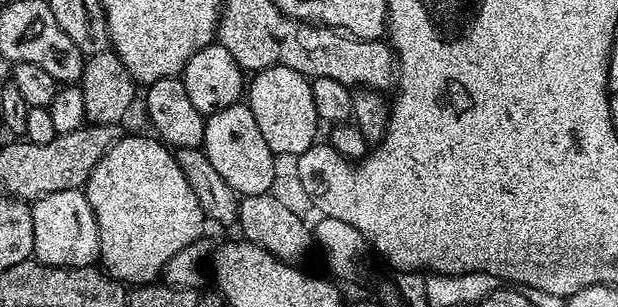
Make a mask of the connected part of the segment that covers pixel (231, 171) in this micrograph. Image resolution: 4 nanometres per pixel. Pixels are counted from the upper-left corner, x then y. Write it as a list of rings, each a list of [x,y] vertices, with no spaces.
[[[247,103],[231,104],[226,106],[226,110],[218,110],[213,116],[207,117],[202,147],[214,170],[218,170],[218,174],[222,174],[224,181],[241,197],[273,191],[278,160],[270,146],[266,146],[266,138],[262,138],[262,130],[258,130],[258,122],[254,122],[254,114]]]

